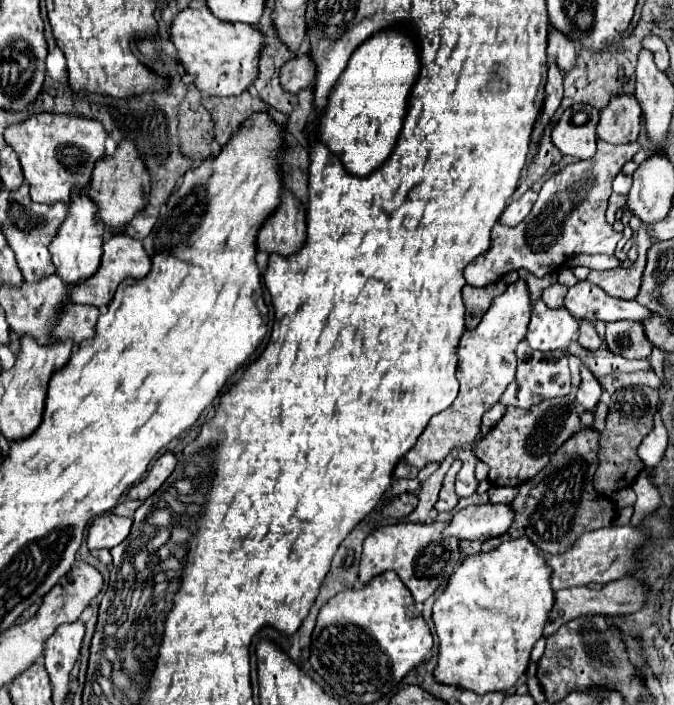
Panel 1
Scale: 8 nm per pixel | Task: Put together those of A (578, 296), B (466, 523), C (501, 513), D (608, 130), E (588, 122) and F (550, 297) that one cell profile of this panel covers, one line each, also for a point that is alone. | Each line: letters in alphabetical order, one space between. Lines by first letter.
A
B C
D
E
F

